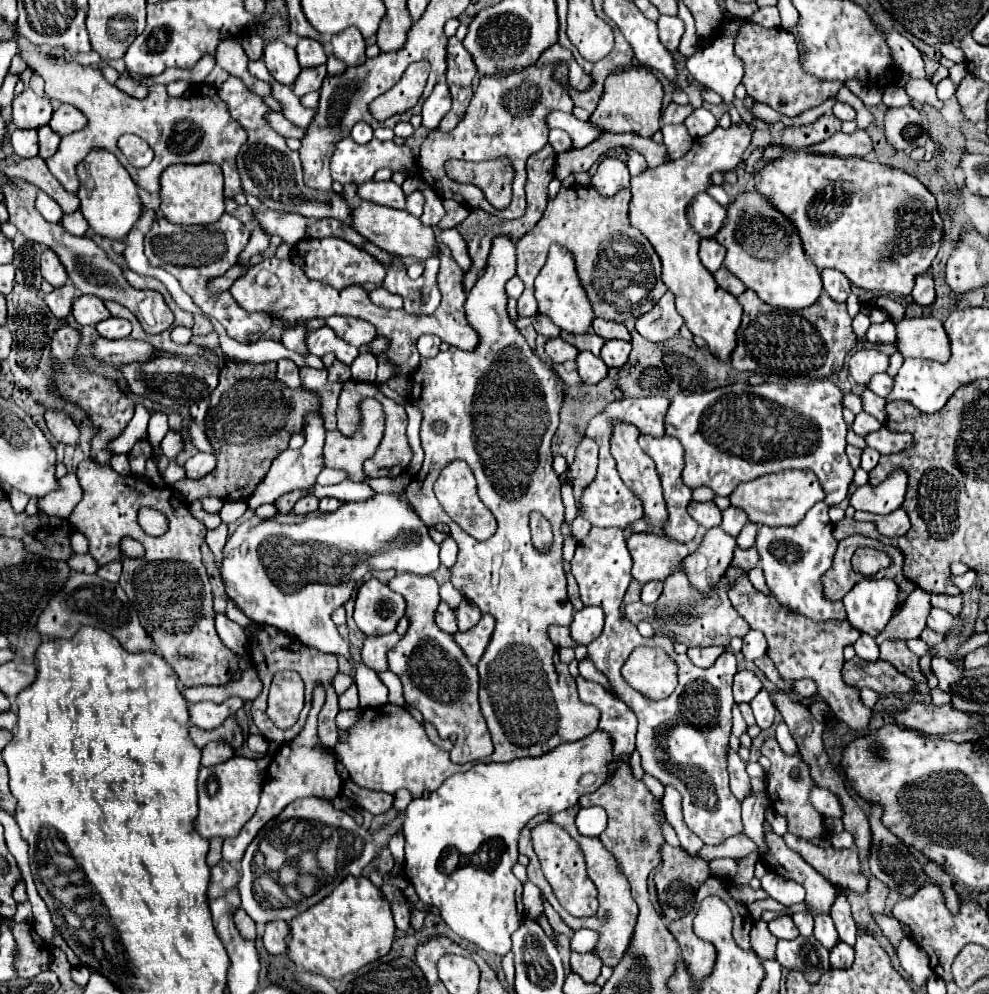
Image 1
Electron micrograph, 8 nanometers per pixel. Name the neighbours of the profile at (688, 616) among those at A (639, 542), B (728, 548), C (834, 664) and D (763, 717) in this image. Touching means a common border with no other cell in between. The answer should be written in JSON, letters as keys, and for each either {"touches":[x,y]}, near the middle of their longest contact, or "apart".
{"A":{"touches":[671,573]},"B":{"touches":[696,590]},"C":{"touches":[731,602]},"D":"apart"}

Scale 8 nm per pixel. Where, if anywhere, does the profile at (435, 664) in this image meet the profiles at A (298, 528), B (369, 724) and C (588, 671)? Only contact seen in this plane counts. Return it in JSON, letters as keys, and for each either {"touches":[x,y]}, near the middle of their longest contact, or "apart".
{"A":{"touches":[413,573]},"B":{"touches":[459,763]},"C":"apart"}

